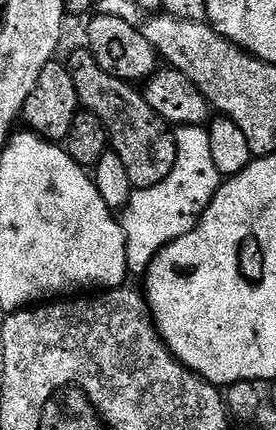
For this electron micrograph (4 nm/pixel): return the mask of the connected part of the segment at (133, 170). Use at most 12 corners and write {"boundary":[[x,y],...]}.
{"boundary":[[81,48],[78,103],[105,124],[134,191],[162,184],[176,140],[144,93]]}

